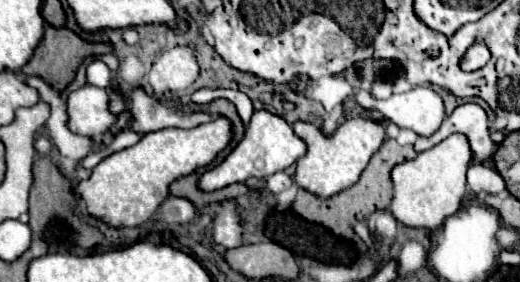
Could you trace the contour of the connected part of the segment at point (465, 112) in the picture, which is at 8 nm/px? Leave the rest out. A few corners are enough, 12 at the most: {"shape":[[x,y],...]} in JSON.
{"shape":[[460,104],[428,138],[420,136],[414,150],[436,146],[460,132],[470,140],[474,158],[490,158],[490,138],[482,106]]}

